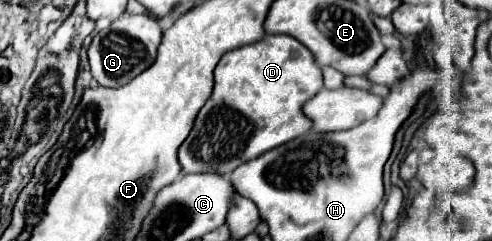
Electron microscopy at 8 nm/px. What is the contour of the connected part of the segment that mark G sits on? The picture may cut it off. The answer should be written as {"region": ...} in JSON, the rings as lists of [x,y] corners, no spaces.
{"region":[[[125,16],[115,20],[107,34],[99,32],[95,34],[91,46],[89,46],[89,64],[91,74],[99,82],[99,86],[105,88],[119,88],[129,84],[135,76],[145,72],[157,56],[157,46],[161,42],[161,28],[153,16]]]}

